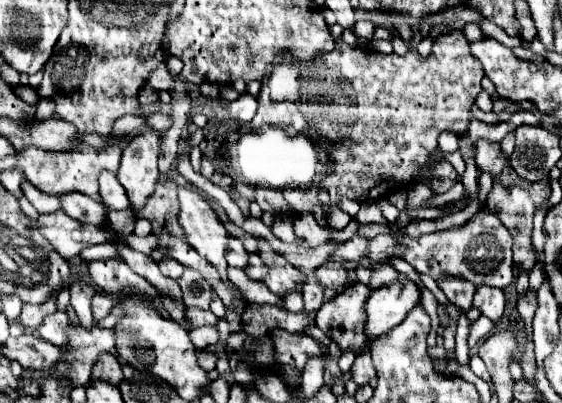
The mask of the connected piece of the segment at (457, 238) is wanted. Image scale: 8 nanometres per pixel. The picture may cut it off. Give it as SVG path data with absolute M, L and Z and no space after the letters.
M479 213L467 225L449 229L447 237L443 237L443 231L423 235L417 239L417 245L421 247L421 251L429 253L427 273L435 281L439 281L441 277L461 277L465 281L471 281L475 287L489 285L499 289L505 289L513 283L513 239L499 217L493 213Z

